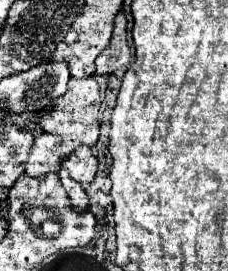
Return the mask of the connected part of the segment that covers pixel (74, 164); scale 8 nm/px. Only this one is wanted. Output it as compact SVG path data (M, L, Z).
M79 146L69 158L61 162L61 168L69 168L69 176L81 186L89 186L95 180L97 158L89 146Z

